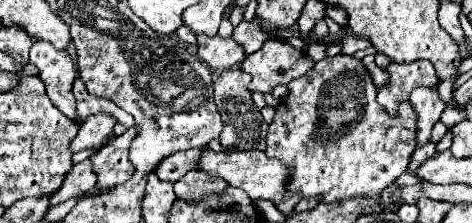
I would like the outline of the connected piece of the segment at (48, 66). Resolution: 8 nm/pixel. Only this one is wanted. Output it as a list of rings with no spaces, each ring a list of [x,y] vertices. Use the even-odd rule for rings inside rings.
[[[35,41],[31,51],[29,51],[29,61],[39,69],[39,77],[45,83],[47,95],[53,101],[53,105],[57,105],[61,109],[61,113],[65,113],[69,119],[77,121],[77,117],[75,117],[75,97],[71,93],[71,87],[73,87],[73,81],[75,81],[75,65],[73,65],[69,53],[57,51],[51,43]]]

